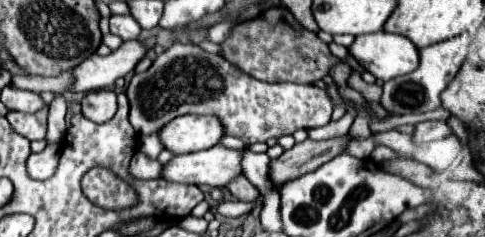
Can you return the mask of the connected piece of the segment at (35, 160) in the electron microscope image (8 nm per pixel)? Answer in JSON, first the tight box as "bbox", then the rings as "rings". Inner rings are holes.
{"bbox":[26,145,60,181],"rings":[[[46,145],[42,153],[32,153],[26,161],[28,175],[40,181],[52,177],[58,165],[58,157],[60,157],[60,145]]]}

